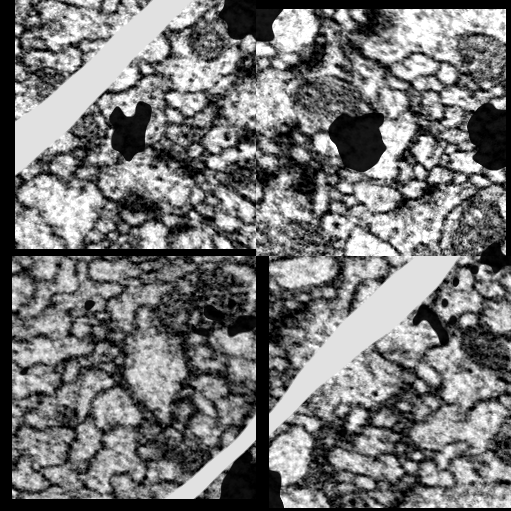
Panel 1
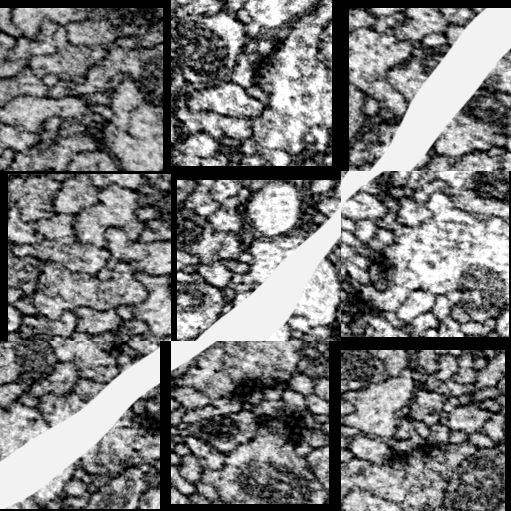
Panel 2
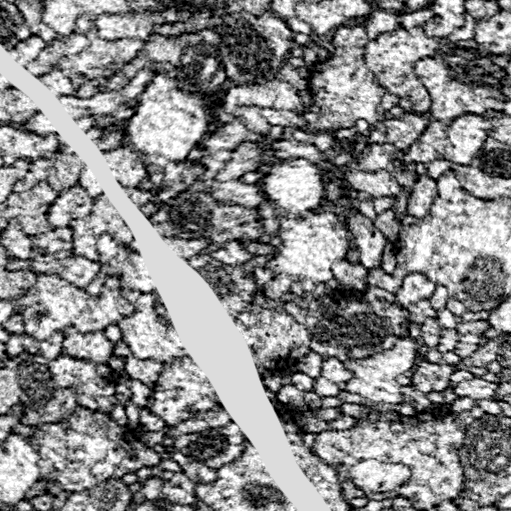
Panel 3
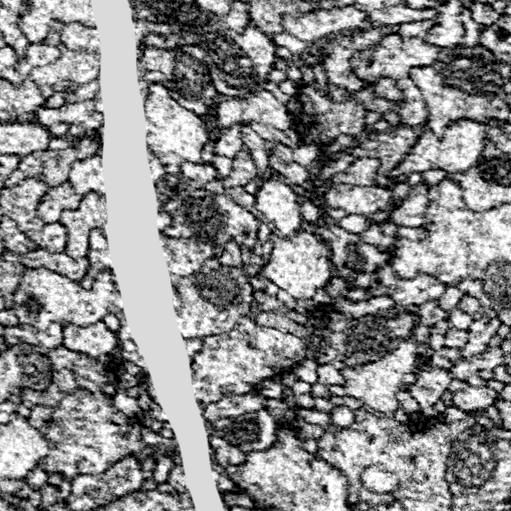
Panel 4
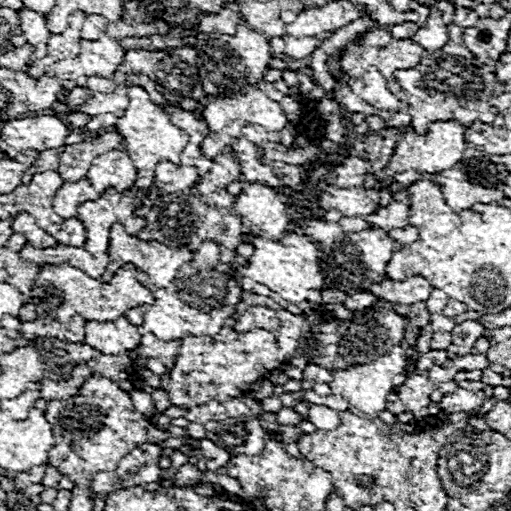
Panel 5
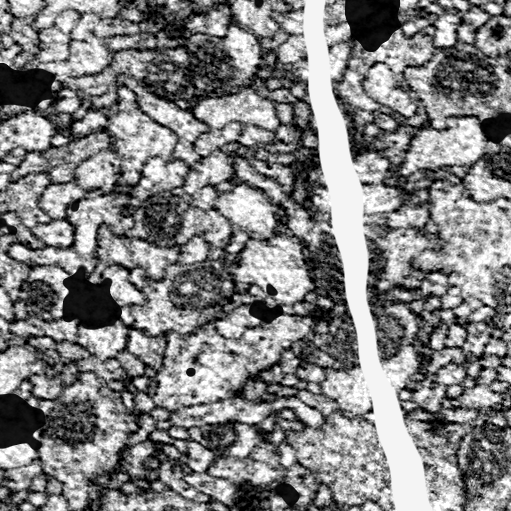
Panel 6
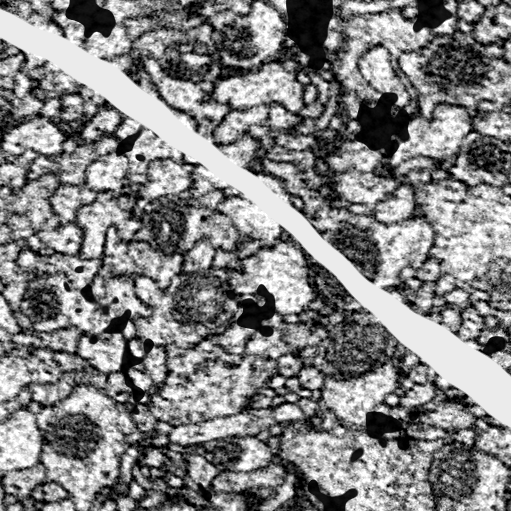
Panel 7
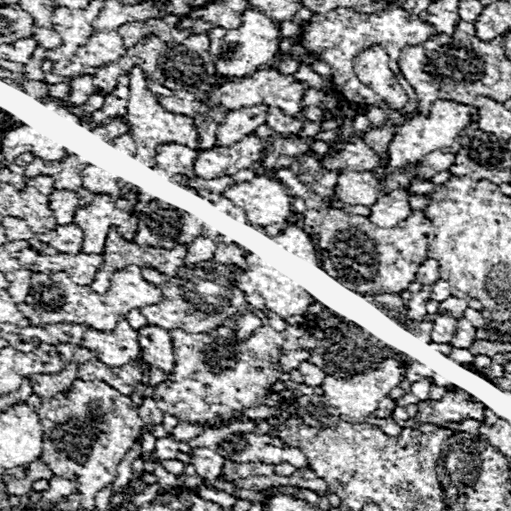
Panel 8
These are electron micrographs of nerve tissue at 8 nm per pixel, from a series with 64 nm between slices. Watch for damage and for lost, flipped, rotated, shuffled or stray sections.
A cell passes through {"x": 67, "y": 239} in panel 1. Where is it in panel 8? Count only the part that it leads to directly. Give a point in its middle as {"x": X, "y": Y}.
{"x": 12, "y": 440}

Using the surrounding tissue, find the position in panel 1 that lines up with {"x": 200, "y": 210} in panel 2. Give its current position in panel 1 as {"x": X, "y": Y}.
{"x": 201, "y": 438}

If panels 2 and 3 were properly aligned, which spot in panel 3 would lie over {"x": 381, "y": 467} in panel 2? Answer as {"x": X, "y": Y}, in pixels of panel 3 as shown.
{"x": 388, "y": 433}

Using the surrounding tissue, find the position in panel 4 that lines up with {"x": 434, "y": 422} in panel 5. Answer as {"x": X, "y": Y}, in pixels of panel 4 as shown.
{"x": 443, "y": 420}

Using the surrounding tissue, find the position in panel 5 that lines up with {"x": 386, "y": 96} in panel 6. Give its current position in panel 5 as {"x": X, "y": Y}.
{"x": 373, "y": 98}

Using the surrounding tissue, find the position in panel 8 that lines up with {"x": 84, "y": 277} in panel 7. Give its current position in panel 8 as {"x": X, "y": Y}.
{"x": 87, "y": 274}

